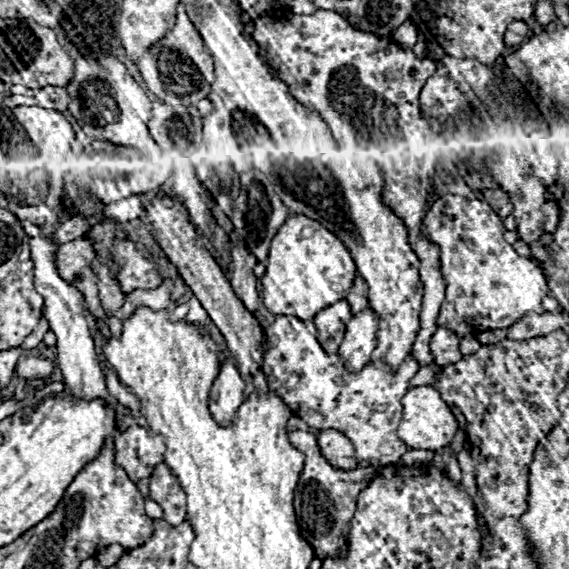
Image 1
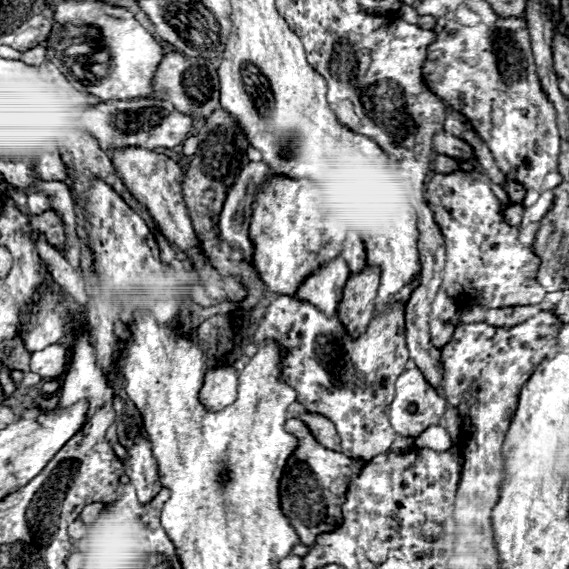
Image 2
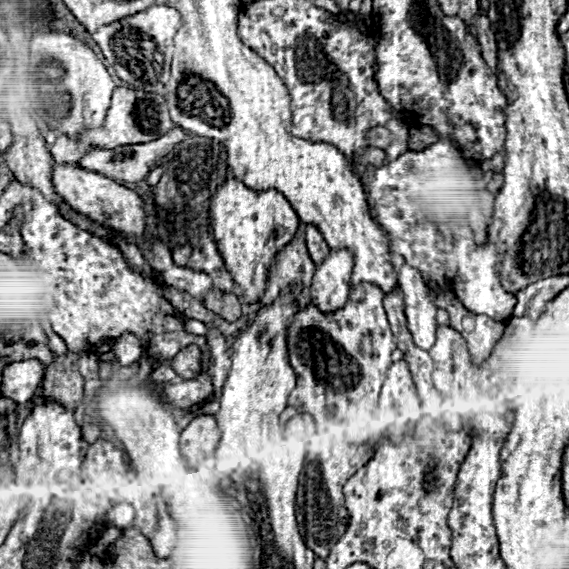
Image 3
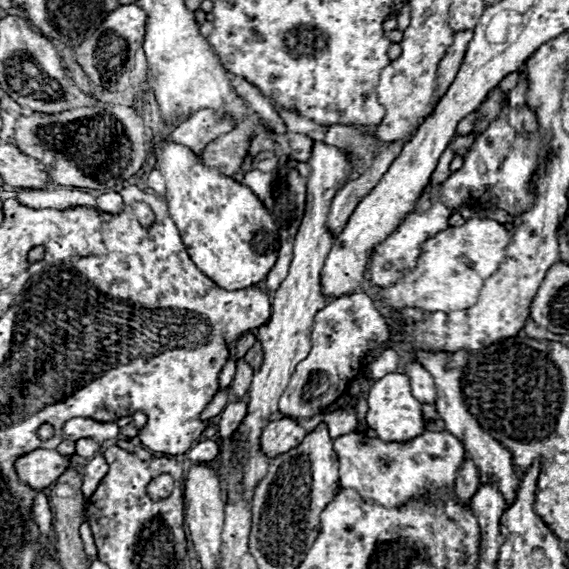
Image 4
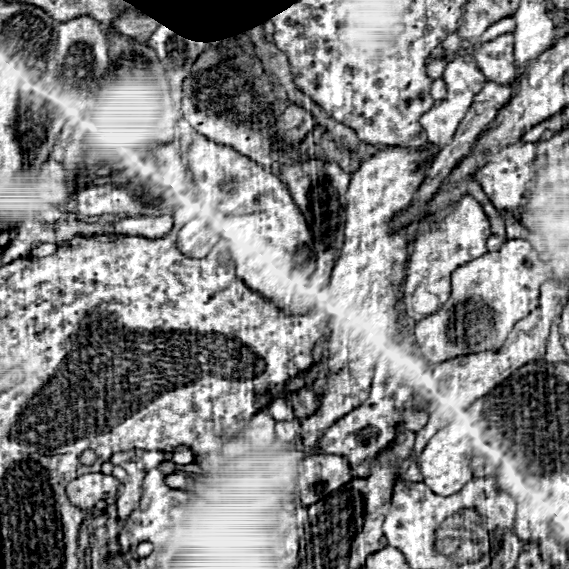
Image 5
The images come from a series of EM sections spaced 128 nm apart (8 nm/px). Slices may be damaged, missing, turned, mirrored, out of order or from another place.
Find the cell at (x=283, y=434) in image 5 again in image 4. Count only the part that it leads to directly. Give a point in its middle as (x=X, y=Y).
(x=244, y=375)

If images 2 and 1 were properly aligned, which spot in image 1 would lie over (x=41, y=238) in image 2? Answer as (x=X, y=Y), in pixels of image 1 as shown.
(x=43, y=270)

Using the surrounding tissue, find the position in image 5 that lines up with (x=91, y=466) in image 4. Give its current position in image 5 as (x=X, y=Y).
(x=129, y=495)

